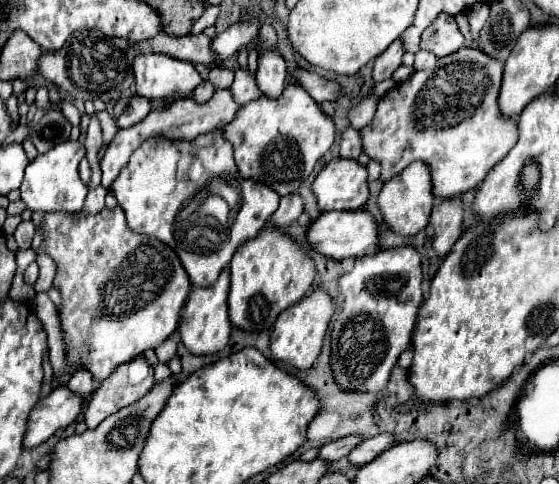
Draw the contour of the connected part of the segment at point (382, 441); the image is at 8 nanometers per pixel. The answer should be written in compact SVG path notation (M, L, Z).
M378 434L372 438L364 438L364 442L360 442L348 454L348 462L352 462L354 466L362 466L362 464L374 460L382 450L390 448L392 444L394 444L394 438L390 438L390 434Z

